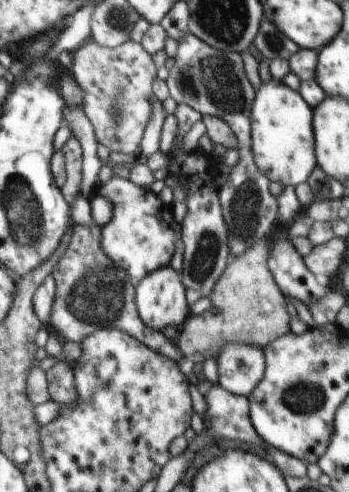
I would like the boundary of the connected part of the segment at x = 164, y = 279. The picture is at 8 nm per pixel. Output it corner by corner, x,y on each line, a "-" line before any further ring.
171,265
163,266
161,270
151,272
137,284
135,293
135,306
143,324
151,330
163,332
168,326
181,326
190,315
187,304
185,286
181,274
177,273

